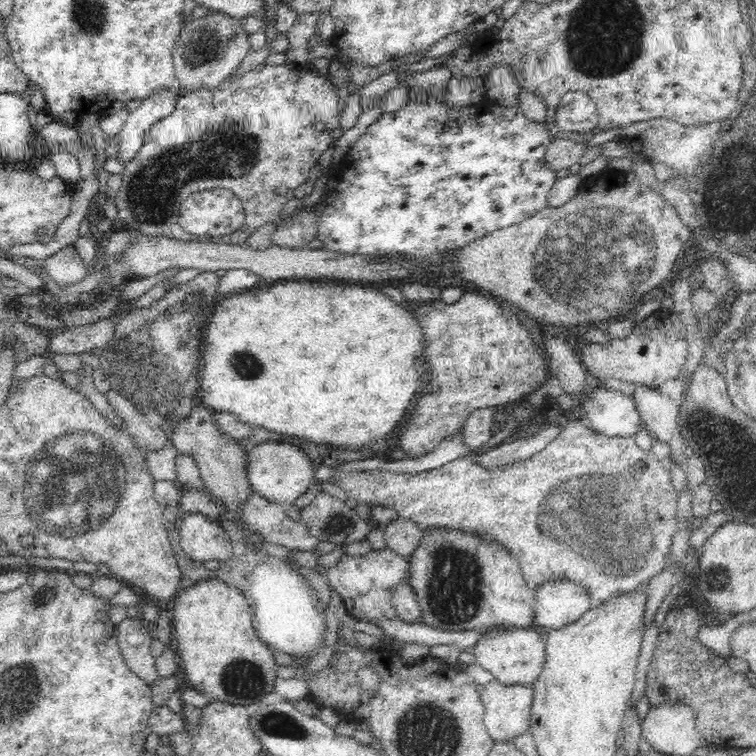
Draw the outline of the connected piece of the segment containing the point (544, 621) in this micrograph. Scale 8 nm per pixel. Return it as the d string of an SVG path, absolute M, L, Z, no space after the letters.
M557 579L535 590L534 627L561 629L577 622L595 603L580 584Z

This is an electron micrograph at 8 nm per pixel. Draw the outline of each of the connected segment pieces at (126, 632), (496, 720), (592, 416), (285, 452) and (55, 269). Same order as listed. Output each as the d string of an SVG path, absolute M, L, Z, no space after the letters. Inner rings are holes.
M126 618L116 625L115 633L120 653L130 671L151 686L159 675L151 653L153 635L147 623L138 618Z
M494 679L480 693L485 708L483 723L493 741L512 741L520 734L529 732L533 684L528 684L528 686L507 686Z
M594 384L590 392L586 392L581 406L584 416L590 420L589 428L598 434L610 438L634 438L634 434L644 428L636 401L620 391Z
M264 442L252 447L247 453L249 454L246 465L248 482L254 492L270 502L283 506L293 504L314 484L316 472L312 468L312 461L306 452L296 445Z
M74 245L63 247L41 261L44 272L52 276L60 287L78 283L87 276L87 264L80 258Z

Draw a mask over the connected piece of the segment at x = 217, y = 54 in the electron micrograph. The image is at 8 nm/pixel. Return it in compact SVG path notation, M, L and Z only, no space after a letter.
M214 11L204 17L190 19L174 46L173 59L178 81L186 91L218 89L222 82L236 72L239 63L250 51L250 37L239 19Z

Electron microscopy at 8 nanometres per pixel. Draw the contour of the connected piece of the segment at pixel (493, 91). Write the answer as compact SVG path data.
M492 66L488 82L490 84L487 87L486 98L492 101L492 104L518 108L521 90L510 66L504 66L504 68Z

